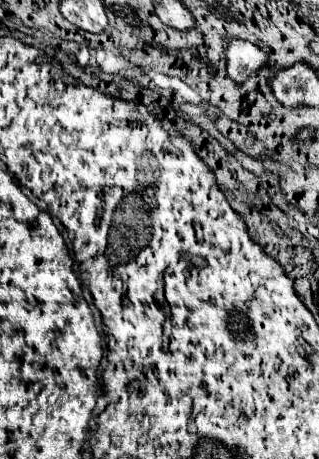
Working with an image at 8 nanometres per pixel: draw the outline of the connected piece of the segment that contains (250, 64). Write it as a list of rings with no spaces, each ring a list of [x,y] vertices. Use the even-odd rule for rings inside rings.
[[[231,39],[227,47],[227,73],[233,81],[243,83],[251,73],[259,71],[267,61],[265,53],[249,41]]]

